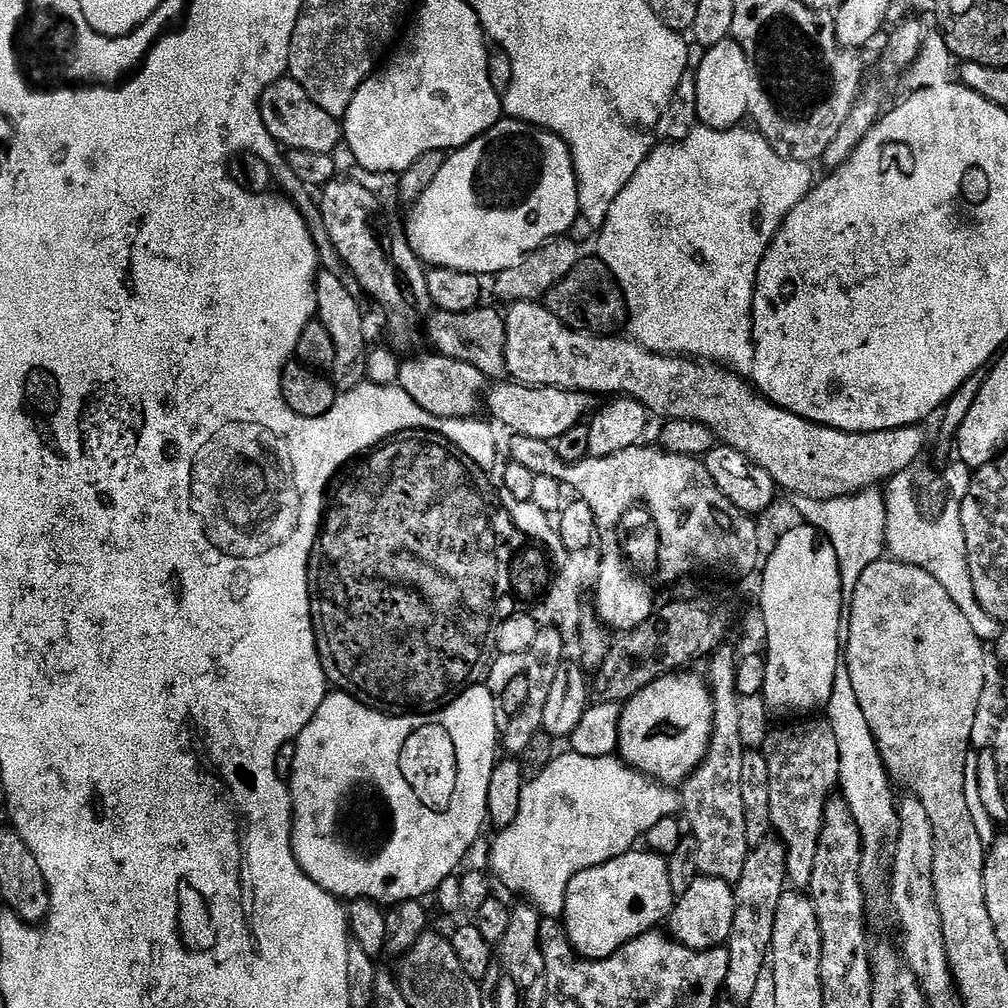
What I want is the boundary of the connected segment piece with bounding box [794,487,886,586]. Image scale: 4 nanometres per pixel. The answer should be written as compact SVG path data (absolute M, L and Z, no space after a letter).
M879 487L866 488L853 496L839 496L833 500L811 500L808 496L796 496L794 503L801 521L825 532L835 545L840 576L845 585L855 586L858 578L862 578L862 570L885 555L886 496Z

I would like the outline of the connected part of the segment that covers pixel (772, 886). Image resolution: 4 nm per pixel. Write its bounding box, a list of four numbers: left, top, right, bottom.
[727,842,788,1005]

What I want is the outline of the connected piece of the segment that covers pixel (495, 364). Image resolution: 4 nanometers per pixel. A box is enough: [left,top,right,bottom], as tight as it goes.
[426,306,506,378]

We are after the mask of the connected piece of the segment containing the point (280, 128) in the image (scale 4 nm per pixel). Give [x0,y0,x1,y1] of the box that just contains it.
[260,78,341,154]

